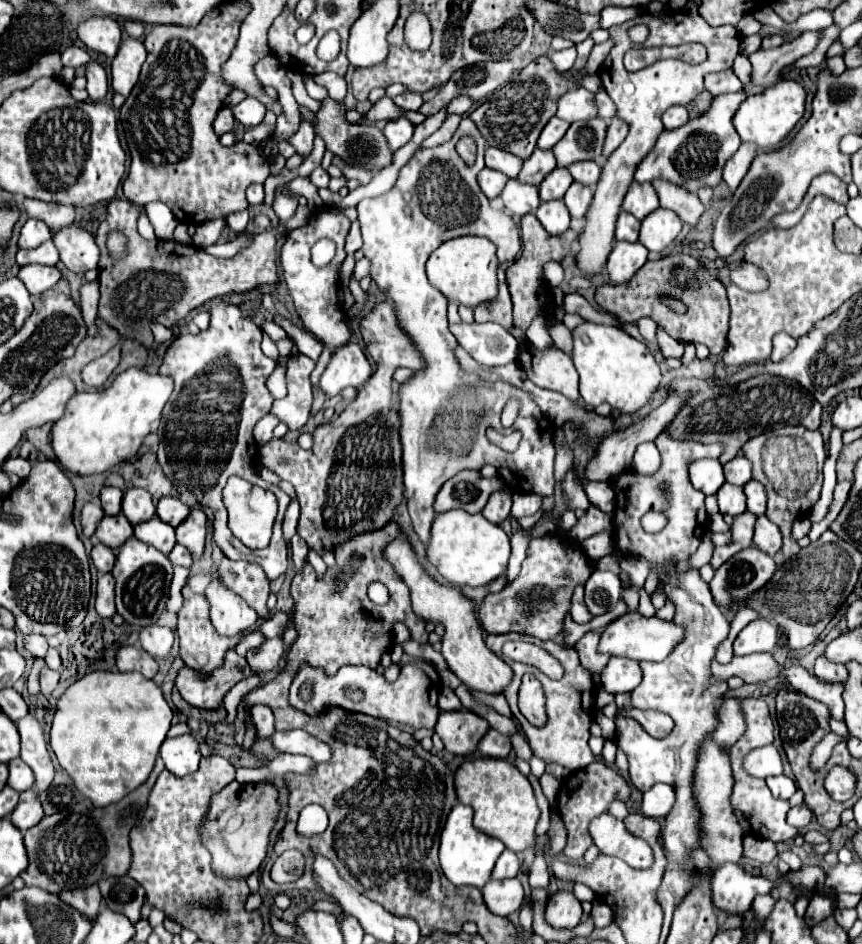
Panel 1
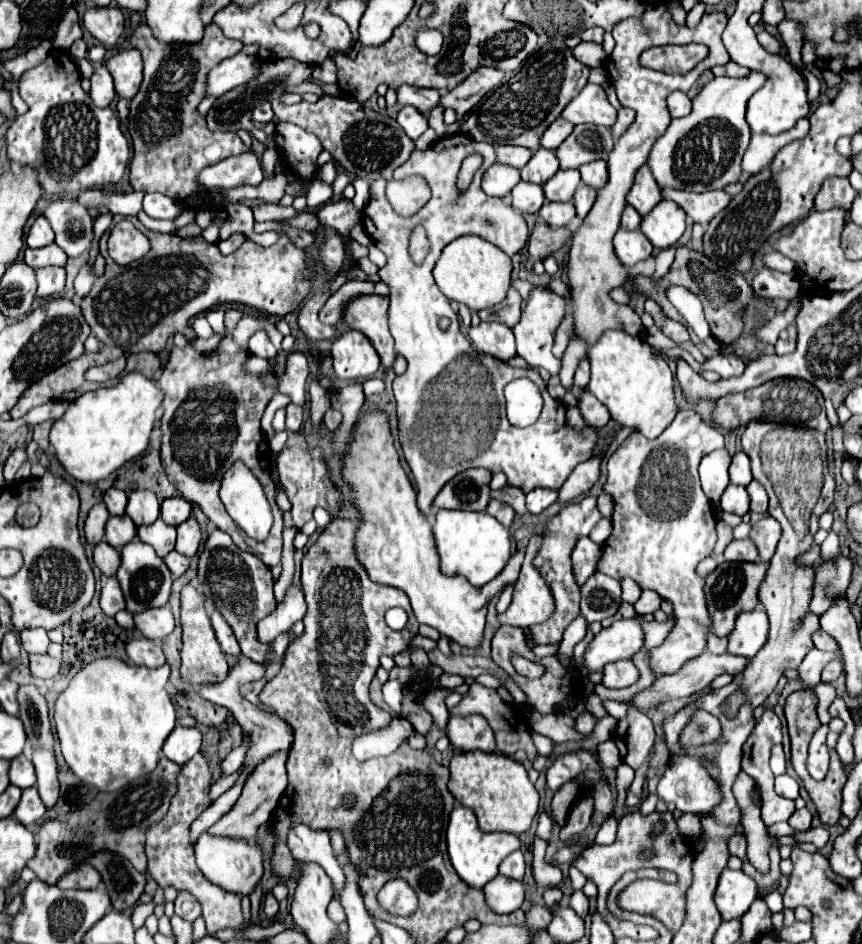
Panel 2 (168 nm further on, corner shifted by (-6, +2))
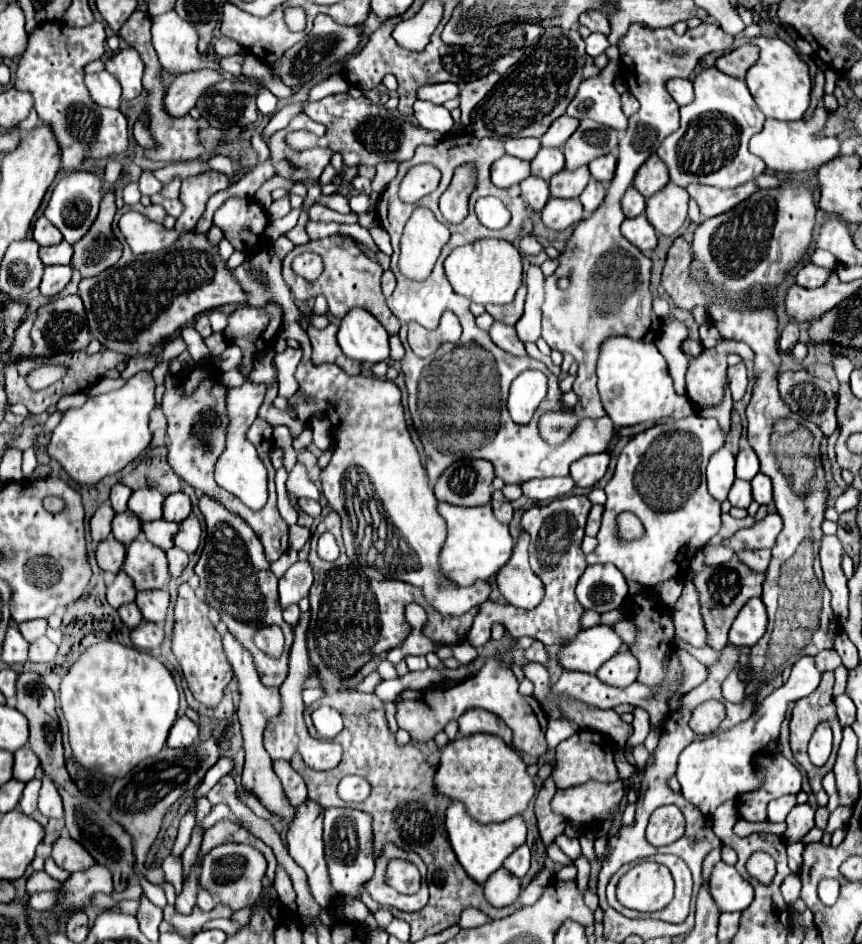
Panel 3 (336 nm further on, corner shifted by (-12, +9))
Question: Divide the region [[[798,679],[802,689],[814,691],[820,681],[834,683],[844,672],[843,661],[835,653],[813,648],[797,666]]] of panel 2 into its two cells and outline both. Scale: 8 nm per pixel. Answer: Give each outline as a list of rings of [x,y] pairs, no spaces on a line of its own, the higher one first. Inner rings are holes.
[[[813,648],[806,654],[802,663],[797,666],[798,679],[802,683],[802,689],[814,691],[821,681],[821,672],[828,661],[837,659],[835,653],[823,652],[818,648]]]
[[[841,658],[828,661],[828,664],[826,664],[825,668],[822,669],[821,682],[834,683],[843,672],[844,668]]]

